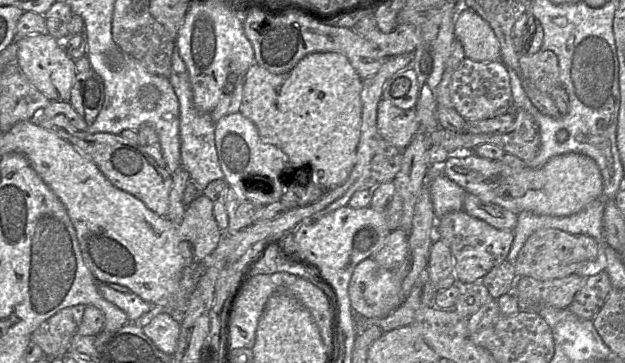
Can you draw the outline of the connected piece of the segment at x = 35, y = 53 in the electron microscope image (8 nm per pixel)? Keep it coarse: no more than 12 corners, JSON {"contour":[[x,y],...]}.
{"contour":[[16,37],[16,64],[50,101],[69,102],[77,72],[61,41]]}

